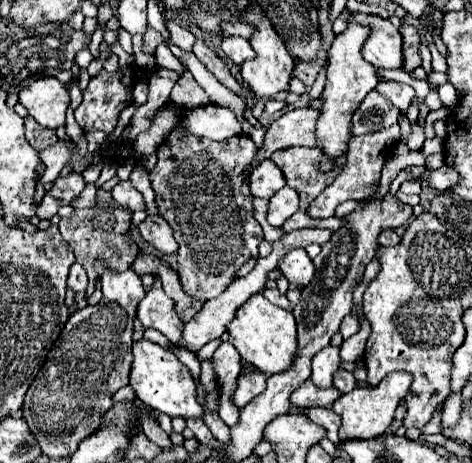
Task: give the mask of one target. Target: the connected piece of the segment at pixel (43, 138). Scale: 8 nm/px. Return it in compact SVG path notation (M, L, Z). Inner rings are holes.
M26 117L26 139L36 151L42 151L42 149L54 145L58 137L56 137L54 129L42 129L32 117Z

